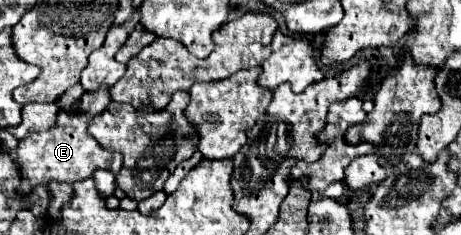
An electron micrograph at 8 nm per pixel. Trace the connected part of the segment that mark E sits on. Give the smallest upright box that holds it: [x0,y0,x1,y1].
[16,85,122,193]

